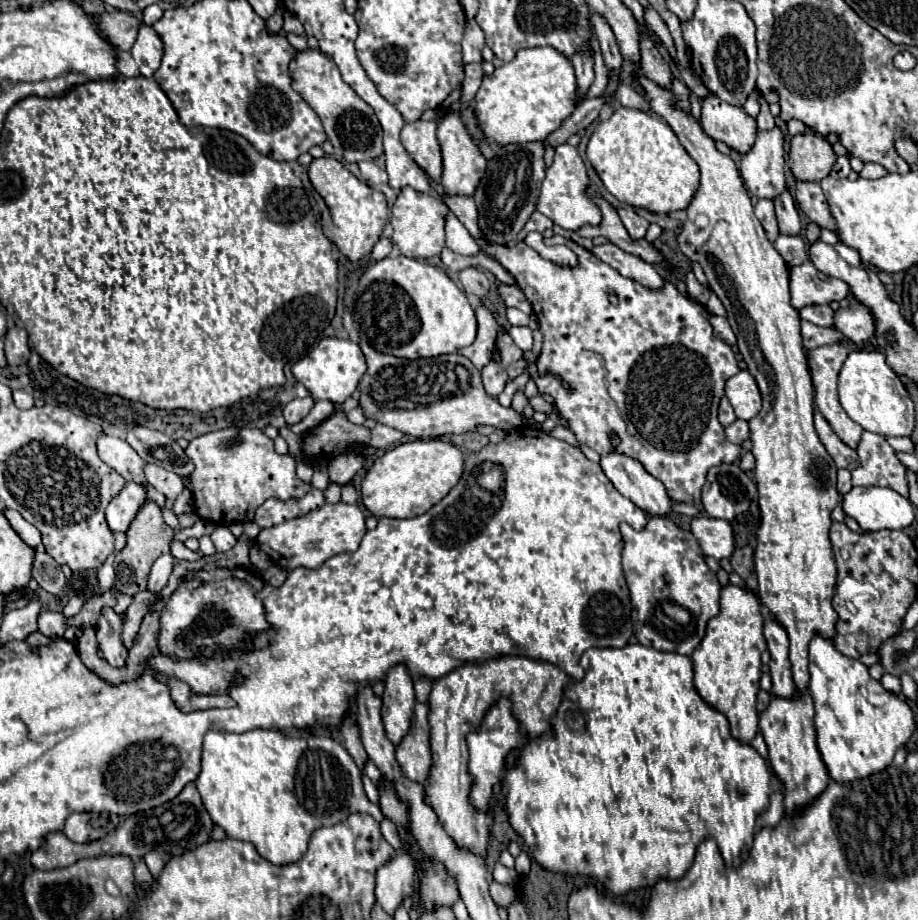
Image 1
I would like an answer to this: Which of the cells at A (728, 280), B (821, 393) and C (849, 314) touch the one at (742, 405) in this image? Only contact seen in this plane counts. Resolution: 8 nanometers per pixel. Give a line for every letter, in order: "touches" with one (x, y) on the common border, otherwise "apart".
A: touches (759, 392)
B: apart
C: apart

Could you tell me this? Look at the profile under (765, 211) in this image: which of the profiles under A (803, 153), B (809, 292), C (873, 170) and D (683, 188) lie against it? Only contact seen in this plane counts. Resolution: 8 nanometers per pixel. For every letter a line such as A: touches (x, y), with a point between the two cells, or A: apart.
A: apart
B: apart
C: apart
D: apart

